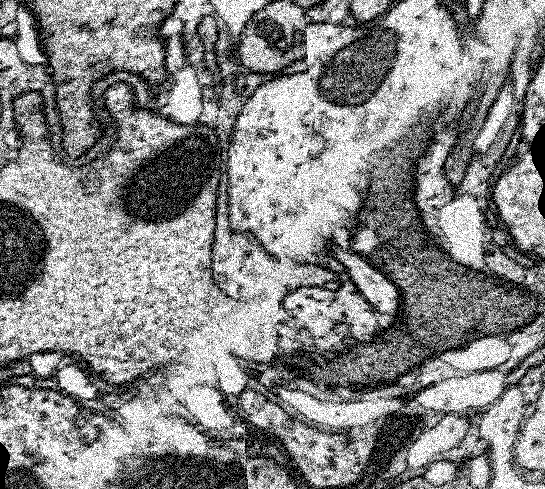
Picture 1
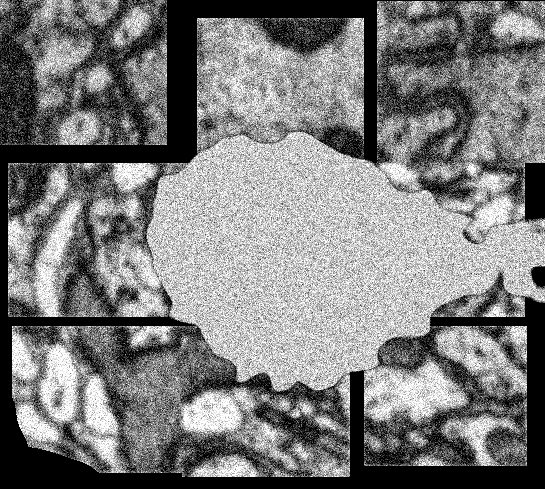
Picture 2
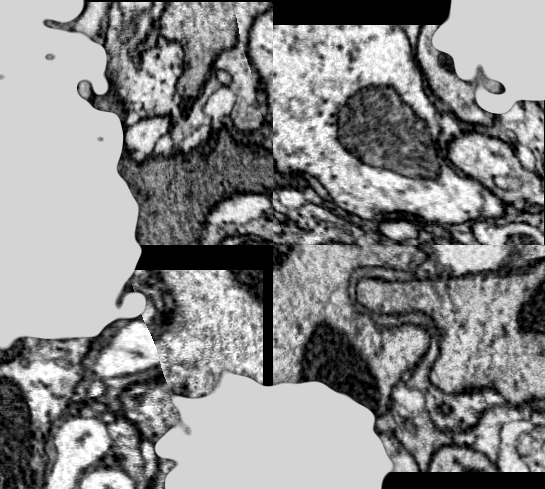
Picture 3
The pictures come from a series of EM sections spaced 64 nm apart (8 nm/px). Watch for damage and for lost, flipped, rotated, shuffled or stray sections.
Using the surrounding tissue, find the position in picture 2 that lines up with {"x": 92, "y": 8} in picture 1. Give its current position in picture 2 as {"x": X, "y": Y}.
{"x": 543, "y": 91}

